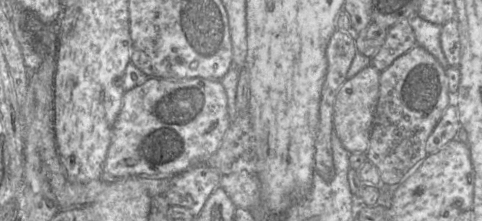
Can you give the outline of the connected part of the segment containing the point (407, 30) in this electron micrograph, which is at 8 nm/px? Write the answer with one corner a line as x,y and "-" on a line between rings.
408,19
391,26
379,51
371,58
371,65
382,72
399,56
416,45
415,33

